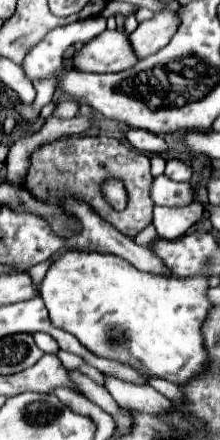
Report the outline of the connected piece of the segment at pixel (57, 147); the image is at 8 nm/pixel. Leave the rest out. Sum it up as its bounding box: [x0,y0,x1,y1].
[22,137,154,237]

